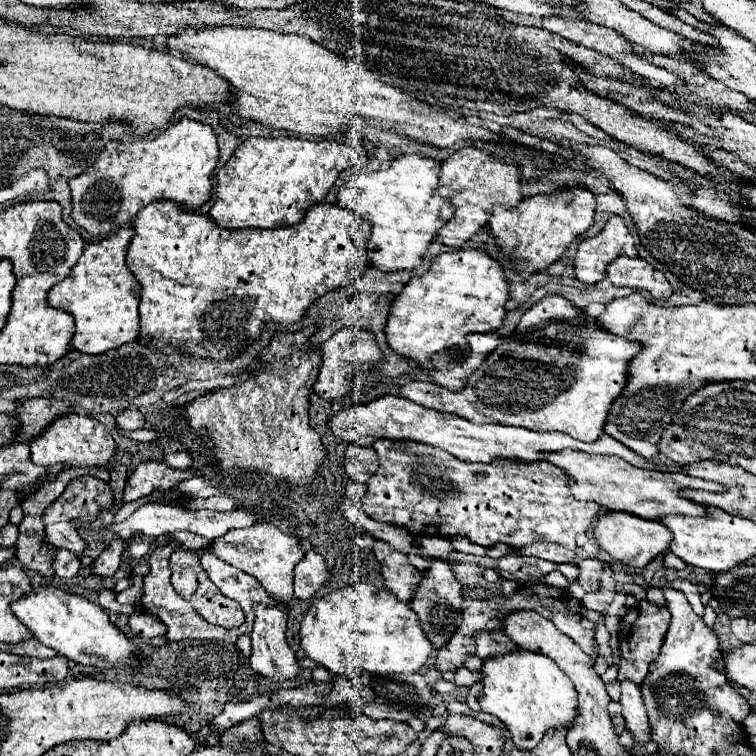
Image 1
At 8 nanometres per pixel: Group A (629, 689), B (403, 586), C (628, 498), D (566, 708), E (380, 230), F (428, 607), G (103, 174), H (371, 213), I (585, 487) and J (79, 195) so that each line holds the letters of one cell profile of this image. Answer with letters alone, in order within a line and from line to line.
A
B
C I
D
E H
F
G J

